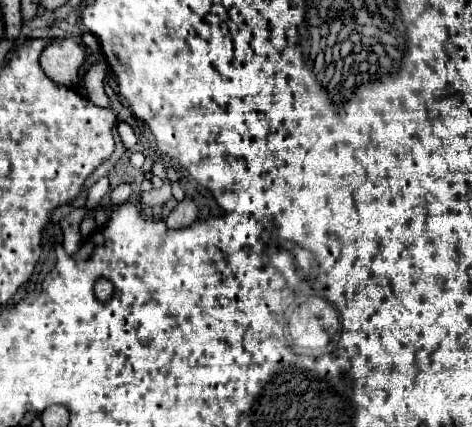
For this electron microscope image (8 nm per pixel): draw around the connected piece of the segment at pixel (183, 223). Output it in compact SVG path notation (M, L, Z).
M185 198L185 202L179 202L177 208L169 214L167 226L169 228L187 228L197 220L197 206Z

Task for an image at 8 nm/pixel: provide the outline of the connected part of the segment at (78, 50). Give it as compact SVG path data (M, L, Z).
M69 38L51 40L41 52L41 68L43 72L57 84L75 86L77 72L85 60L85 50Z

